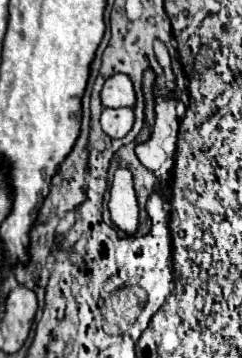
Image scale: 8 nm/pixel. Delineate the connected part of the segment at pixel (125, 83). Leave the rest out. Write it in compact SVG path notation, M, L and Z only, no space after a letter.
M116 73L106 79L100 93L104 107L132 107L134 105L134 89L132 81L124 73Z

